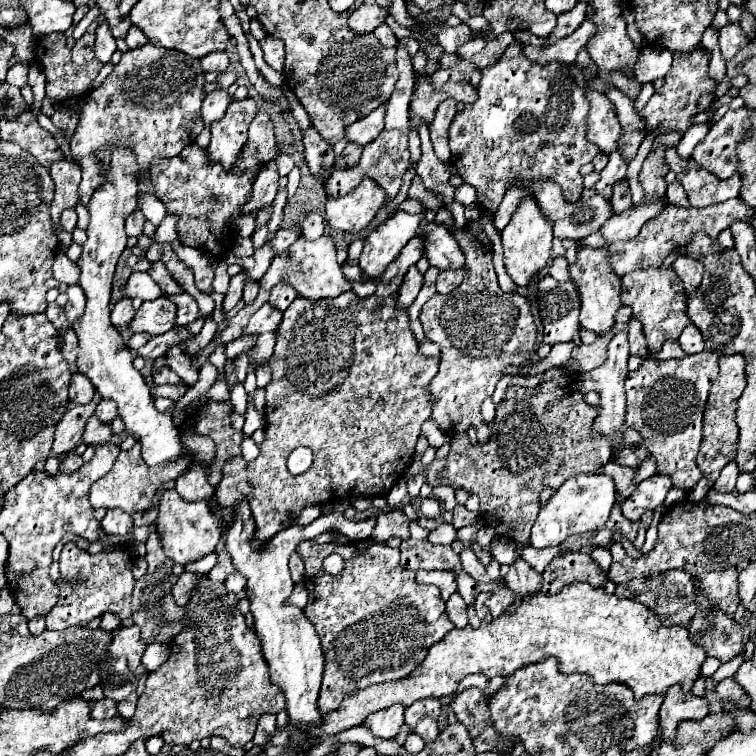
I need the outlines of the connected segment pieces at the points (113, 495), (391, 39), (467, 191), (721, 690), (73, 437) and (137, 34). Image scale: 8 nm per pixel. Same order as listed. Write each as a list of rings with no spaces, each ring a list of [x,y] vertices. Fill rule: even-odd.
[[[134,444],[132,450],[122,450],[122,454],[118,454],[118,460],[114,464],[114,468],[102,476],[100,480],[96,480],[90,488],[90,504],[94,508],[120,508],[128,514],[132,512],[140,512],[150,508],[152,498],[156,494],[156,488],[168,480],[176,480],[178,474],[182,474],[182,470],[188,468],[188,460],[180,460],[174,464],[160,464],[160,466],[146,466],[140,458],[140,444]]]
[[[380,24],[380,26],[374,30],[374,36],[380,40],[382,46],[396,46],[396,36],[394,36],[394,32],[390,30],[388,24]]]
[[[462,184],[455,190],[454,198],[456,201],[465,204],[466,202],[476,202],[478,204],[478,197],[476,189],[469,184]]]
[[[724,678],[724,680],[716,686],[716,694],[718,694],[720,700],[732,700],[732,702],[734,702],[736,706],[740,706],[742,710],[750,706],[750,698],[746,696],[746,692],[744,692],[740,686],[736,686],[736,682],[730,680],[730,678]]]
[[[94,396],[90,404],[74,406],[62,416],[62,420],[58,422],[56,432],[54,432],[54,441],[51,448],[53,456],[61,457],[64,454],[68,454],[70,450],[74,450],[80,444],[84,424],[92,416],[92,412],[94,412],[94,408],[96,408],[96,404],[100,400],[102,400],[100,396]]]
[[[132,26],[132,28],[128,30],[128,36],[126,36],[124,40],[126,40],[128,48],[138,48],[138,46],[144,46],[144,44],[148,42],[148,38],[146,38],[146,36],[142,34],[142,30],[136,28],[136,26]]]

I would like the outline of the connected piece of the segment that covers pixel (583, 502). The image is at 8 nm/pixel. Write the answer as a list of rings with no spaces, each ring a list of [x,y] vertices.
[[[606,474],[572,476],[550,496],[550,500],[546,504],[542,504],[538,518],[532,526],[532,534],[530,534],[532,546],[534,548],[558,546],[560,542],[564,542],[566,538],[570,538],[574,534],[584,534],[584,532],[600,528],[610,516],[610,508],[616,500],[614,494],[616,494],[614,480]]]

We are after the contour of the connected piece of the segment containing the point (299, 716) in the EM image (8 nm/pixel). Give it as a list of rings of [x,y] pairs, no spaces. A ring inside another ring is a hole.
[[[240,500],[232,506],[236,512],[232,516],[232,522],[224,526],[224,550],[230,554],[234,570],[240,572],[246,578],[246,598],[250,602],[250,612],[254,614],[254,630],[256,636],[262,642],[264,658],[270,668],[270,682],[282,690],[286,696],[286,712],[288,712],[288,732],[290,738],[286,742],[288,748],[310,748],[318,738],[310,736],[308,732],[300,732],[298,724],[320,724],[322,714],[316,706],[318,690],[322,682],[322,670],[324,670],[324,654],[320,646],[320,638],[314,632],[312,622],[304,616],[302,608],[290,604],[290,594],[294,590],[294,582],[290,578],[288,570],[288,558],[296,550],[298,542],[304,538],[316,538],[326,530],[338,530],[344,524],[342,510],[348,504],[338,504],[332,514],[316,518],[312,524],[300,526],[292,524],[290,528],[284,528],[278,532],[278,536],[272,536],[264,548],[254,548],[252,540],[256,534],[256,524],[252,520],[252,512],[248,510],[248,500]]]

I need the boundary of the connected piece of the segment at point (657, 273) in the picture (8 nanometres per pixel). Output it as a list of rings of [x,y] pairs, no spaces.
[[[660,266],[660,268],[634,270],[630,274],[624,274],[622,276],[622,302],[630,306],[634,318],[642,322],[646,344],[648,344],[648,356],[658,354],[664,340],[678,338],[688,324],[684,288],[672,268]]]

